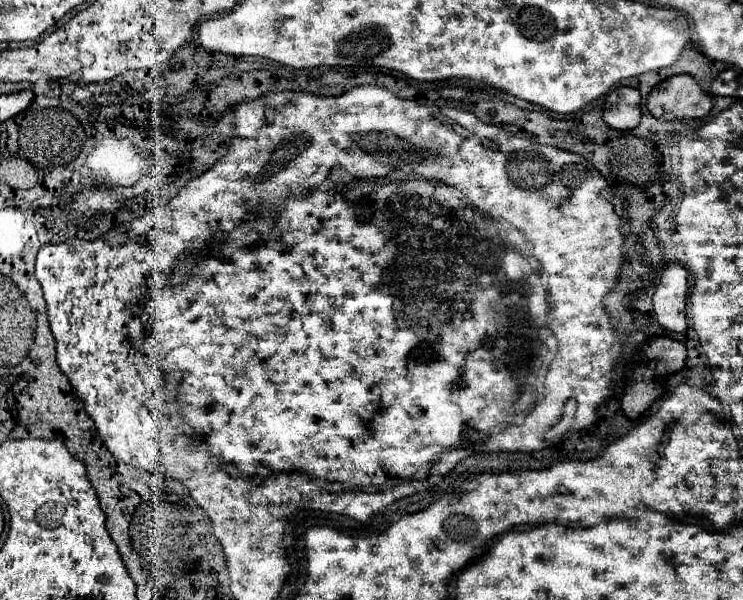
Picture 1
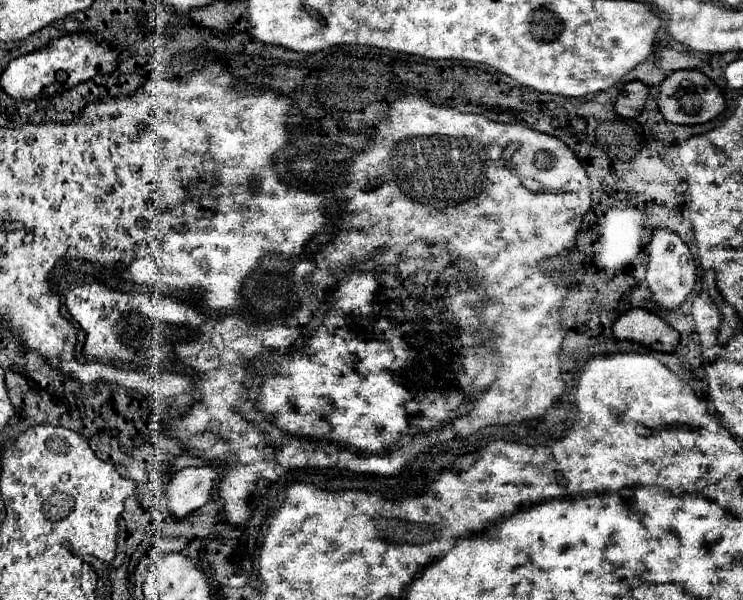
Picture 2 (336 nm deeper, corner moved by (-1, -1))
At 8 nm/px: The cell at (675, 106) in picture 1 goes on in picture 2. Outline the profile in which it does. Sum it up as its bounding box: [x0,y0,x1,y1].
[658,70,726,124]

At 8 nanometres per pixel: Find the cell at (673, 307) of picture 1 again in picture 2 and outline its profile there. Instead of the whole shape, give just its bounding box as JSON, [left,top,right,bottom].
[646,230,696,310]

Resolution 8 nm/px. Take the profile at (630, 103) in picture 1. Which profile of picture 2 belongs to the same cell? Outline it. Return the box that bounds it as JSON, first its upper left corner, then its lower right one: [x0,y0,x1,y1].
[614,80,648,118]

